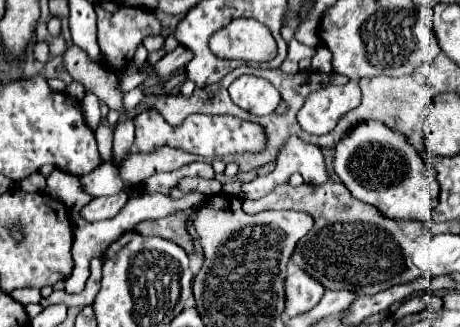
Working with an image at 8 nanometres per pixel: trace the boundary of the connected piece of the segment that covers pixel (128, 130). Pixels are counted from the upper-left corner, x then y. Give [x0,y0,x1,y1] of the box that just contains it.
[114,118,134,164]

